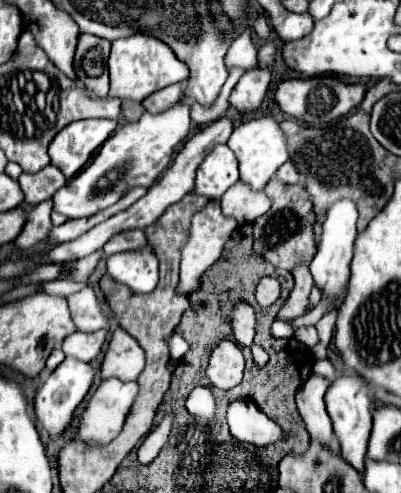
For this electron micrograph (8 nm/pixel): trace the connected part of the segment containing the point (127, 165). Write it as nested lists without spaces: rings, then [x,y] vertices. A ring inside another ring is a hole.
[[[184,97],[178,105],[164,113],[144,113],[136,123],[122,125],[112,137],[104,141],[90,165],[86,165],[76,177],[70,179],[70,183],[54,193],[54,211],[66,215],[68,219],[92,217],[94,213],[114,205],[126,191],[134,187],[150,187],[172,163],[176,145],[188,135],[188,111],[190,105]]]

